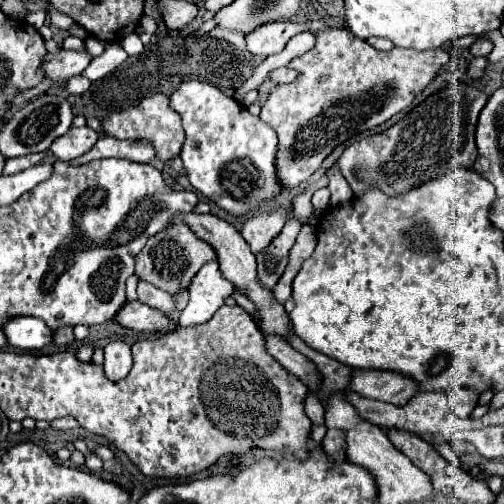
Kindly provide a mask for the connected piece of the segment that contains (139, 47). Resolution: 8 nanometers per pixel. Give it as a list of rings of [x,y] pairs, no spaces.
[[[131,33],[120,42],[121,47],[127,52],[129,56],[139,55],[144,51],[144,45],[141,42],[139,35]]]

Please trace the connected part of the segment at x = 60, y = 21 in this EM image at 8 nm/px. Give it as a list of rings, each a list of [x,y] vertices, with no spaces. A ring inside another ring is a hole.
[[[50,9],[50,19],[52,19],[52,25],[58,27],[58,29],[70,29],[70,25],[74,25],[74,19],[72,17],[66,17],[62,13],[56,13],[54,9]]]

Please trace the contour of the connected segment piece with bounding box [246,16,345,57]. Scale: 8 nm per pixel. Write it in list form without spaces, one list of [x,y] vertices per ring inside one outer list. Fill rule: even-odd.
[[[329,17],[315,20],[311,23],[266,23],[260,25],[258,29],[254,29],[252,33],[246,35],[246,43],[248,43],[248,51],[252,55],[260,55],[260,57],[268,57],[274,53],[280,53],[288,39],[294,37],[296,33],[304,31],[323,31],[332,27],[343,27],[345,25],[345,17]]]

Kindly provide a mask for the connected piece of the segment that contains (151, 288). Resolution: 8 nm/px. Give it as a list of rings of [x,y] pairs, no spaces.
[[[148,281],[138,283],[138,301],[156,311],[162,311],[164,315],[172,315],[176,311],[176,295],[166,293],[156,285],[150,285]]]

